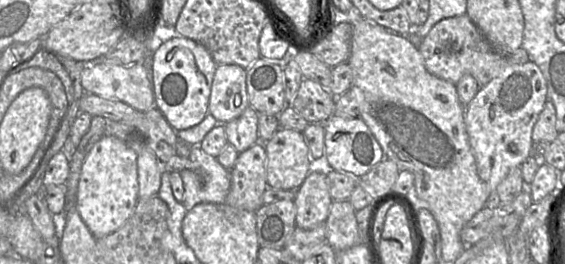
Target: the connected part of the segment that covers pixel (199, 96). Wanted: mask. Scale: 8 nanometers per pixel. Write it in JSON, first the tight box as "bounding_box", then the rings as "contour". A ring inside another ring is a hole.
{"bounding_box":[149,36,216,130],"contour":[[[176,36],[158,46],[149,45],[152,58],[151,88],[154,106],[175,130],[185,130],[199,124],[208,114],[209,97],[216,62],[201,44]]]}

